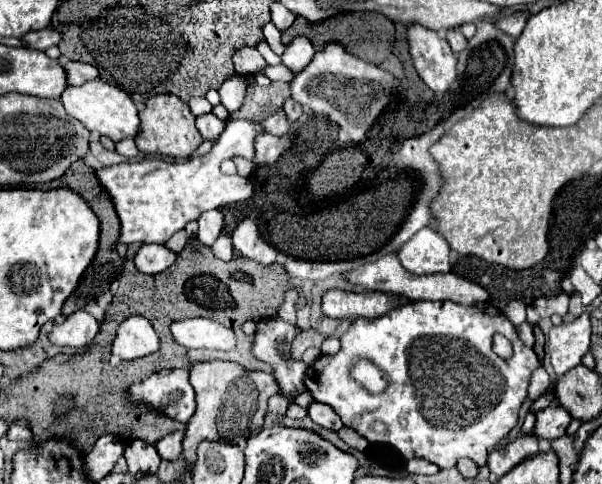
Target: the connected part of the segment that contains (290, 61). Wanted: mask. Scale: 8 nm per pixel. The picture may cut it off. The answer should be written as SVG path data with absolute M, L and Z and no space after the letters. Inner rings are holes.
M295 36L283 52L283 64L293 70L293 72L301 72L309 62L311 62L311 54L315 54L315 48L311 46L311 40L305 36Z

